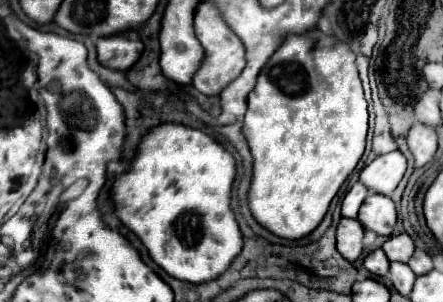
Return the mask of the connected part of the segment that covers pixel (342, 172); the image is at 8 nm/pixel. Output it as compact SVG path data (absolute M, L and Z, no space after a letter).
M319 28L303 34L287 34L261 68L257 84L249 94L249 108L243 120L243 134L253 154L249 210L255 220L273 234L289 240L313 232L323 220L329 202L363 156L367 118L367 100L353 50L335 36L323 34Z

